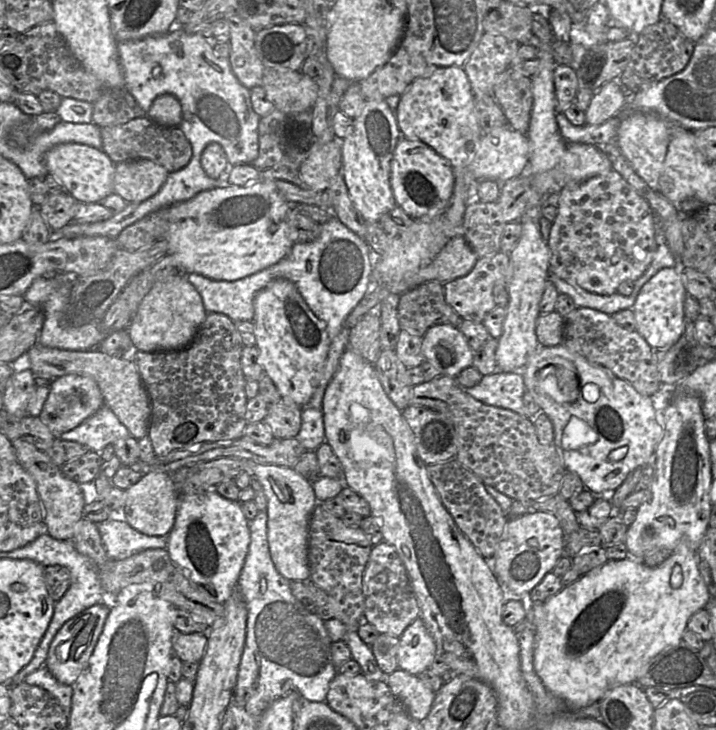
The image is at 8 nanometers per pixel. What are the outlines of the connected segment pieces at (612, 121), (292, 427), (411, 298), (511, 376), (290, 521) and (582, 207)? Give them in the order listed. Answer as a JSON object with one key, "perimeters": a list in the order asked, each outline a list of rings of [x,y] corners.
{"perimeters":[[[[557,112],[556,120],[560,133],[567,142],[599,145],[615,143],[620,116],[617,115],[597,125],[575,125],[569,121],[563,112]]],[[[289,398],[281,399],[269,406],[263,422],[270,428],[275,438],[295,438],[301,428],[302,407]]],[[[436,280],[422,283],[400,294],[397,311],[400,329],[421,338],[429,328],[435,325],[449,324],[459,328],[463,320],[446,302],[443,283]]],[[[495,371],[483,376],[477,386],[464,390],[484,404],[514,411],[534,422],[534,417],[529,414],[523,400],[526,387],[522,371]]],[[[253,460],[244,461],[244,471],[262,484],[267,498],[268,544],[275,568],[289,581],[309,580],[309,523],[318,504],[312,483],[294,468],[262,464]]],[[[614,169],[578,184],[568,184],[559,194],[559,213],[553,222],[548,241],[550,272],[572,285],[599,295],[618,292],[619,285],[626,280],[637,281],[650,266],[657,250],[657,215],[647,200]]]]}

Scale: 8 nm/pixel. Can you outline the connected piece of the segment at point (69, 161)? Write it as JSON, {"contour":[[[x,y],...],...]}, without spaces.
{"contour":[[[79,143],[59,144],[46,153],[45,164],[48,173],[53,174],[62,184],[64,191],[78,202],[99,203],[114,192],[116,165],[102,149]]]}

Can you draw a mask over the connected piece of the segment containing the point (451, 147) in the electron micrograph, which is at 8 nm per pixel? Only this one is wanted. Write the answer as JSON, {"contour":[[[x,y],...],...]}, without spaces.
{"contour":[[[450,66],[450,67],[438,67],[435,70],[431,71],[425,76],[419,77],[415,79],[407,88],[407,90],[400,95],[400,101],[396,110],[396,118],[398,122],[399,129],[401,131],[402,137],[406,137],[411,140],[418,140],[422,141],[428,146],[430,146],[432,149],[434,149],[438,154],[440,154],[442,157],[446,158],[454,170],[454,185],[455,185],[455,174],[456,169],[466,169],[466,167],[472,162],[476,148],[478,145],[478,142],[481,137],[481,128],[480,123],[477,117],[476,107],[475,107],[475,95],[472,91],[472,87],[470,84],[470,81],[468,79],[468,76],[464,70],[463,67],[457,67],[457,66]]]}

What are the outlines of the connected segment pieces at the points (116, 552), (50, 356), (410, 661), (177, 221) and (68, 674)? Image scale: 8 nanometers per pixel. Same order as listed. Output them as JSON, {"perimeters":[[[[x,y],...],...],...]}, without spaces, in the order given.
{"perimeters":[[[[120,515],[95,523],[108,556],[123,560],[146,549],[167,548],[169,534],[149,536],[132,528]]],[[[37,344],[30,348],[27,354],[19,357],[11,364],[14,364],[14,372],[16,370],[30,369],[35,378],[55,379],[67,374],[78,374],[94,379],[103,395],[104,403],[126,426],[132,437],[138,440],[148,434],[151,417],[150,399],[137,366],[131,358],[109,355],[99,349],[71,351]]],[[[419,616],[400,637],[398,667],[410,674],[419,675],[430,669],[436,655],[436,644]]],[[[258,180],[247,186],[223,186],[214,189],[202,191],[193,198],[169,206],[169,230],[166,235],[168,241],[169,254],[174,255],[177,260],[185,267],[187,273],[196,273],[213,280],[234,281],[247,277],[271,265],[278,263],[290,251],[293,242],[289,237],[289,227],[287,223],[287,214],[290,204],[281,197],[273,185],[265,181]]],[[[95,604],[69,619],[57,632],[50,644],[45,666],[59,682],[72,686],[79,678],[97,644],[110,609],[107,604]]]]}

